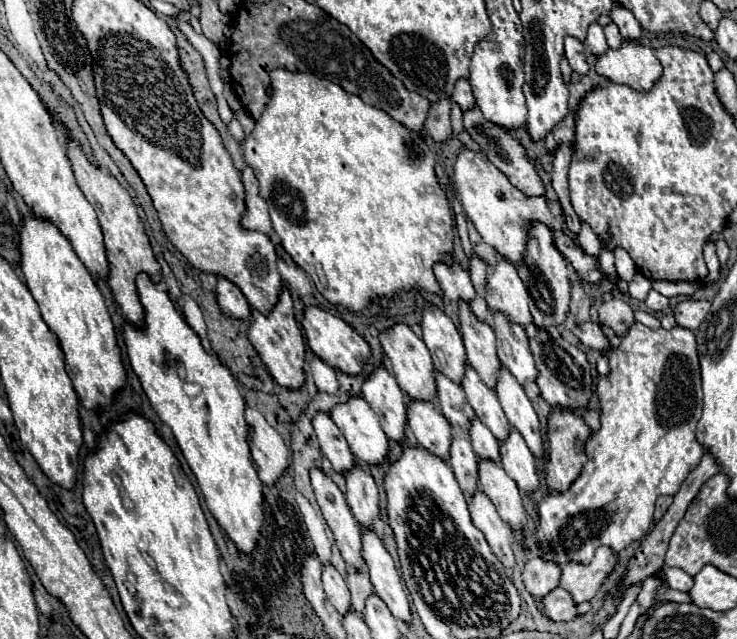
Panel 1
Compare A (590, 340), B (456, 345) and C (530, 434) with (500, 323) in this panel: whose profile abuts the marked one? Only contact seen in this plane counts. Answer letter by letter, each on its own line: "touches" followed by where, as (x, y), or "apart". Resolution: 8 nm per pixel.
A: apart
B: apart
C: touches (512, 375)

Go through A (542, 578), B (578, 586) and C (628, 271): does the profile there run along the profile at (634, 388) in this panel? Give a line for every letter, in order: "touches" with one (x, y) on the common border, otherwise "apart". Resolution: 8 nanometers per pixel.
A: touches (548, 560)
B: touches (593, 555)
C: apart

